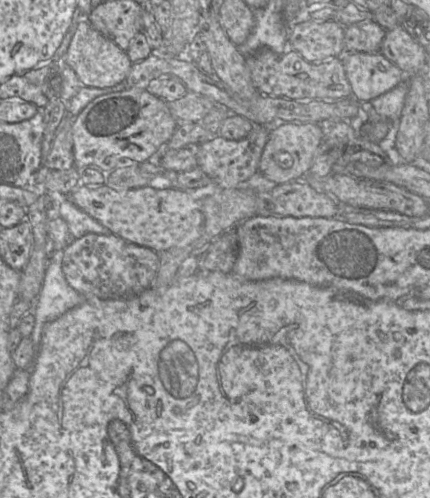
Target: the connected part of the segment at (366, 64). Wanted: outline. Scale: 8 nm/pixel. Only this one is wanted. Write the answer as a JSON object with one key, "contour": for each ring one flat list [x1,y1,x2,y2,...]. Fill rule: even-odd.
{"contour":[[380,52,345,53,341,58,353,97,360,103,370,102,408,78]]}

